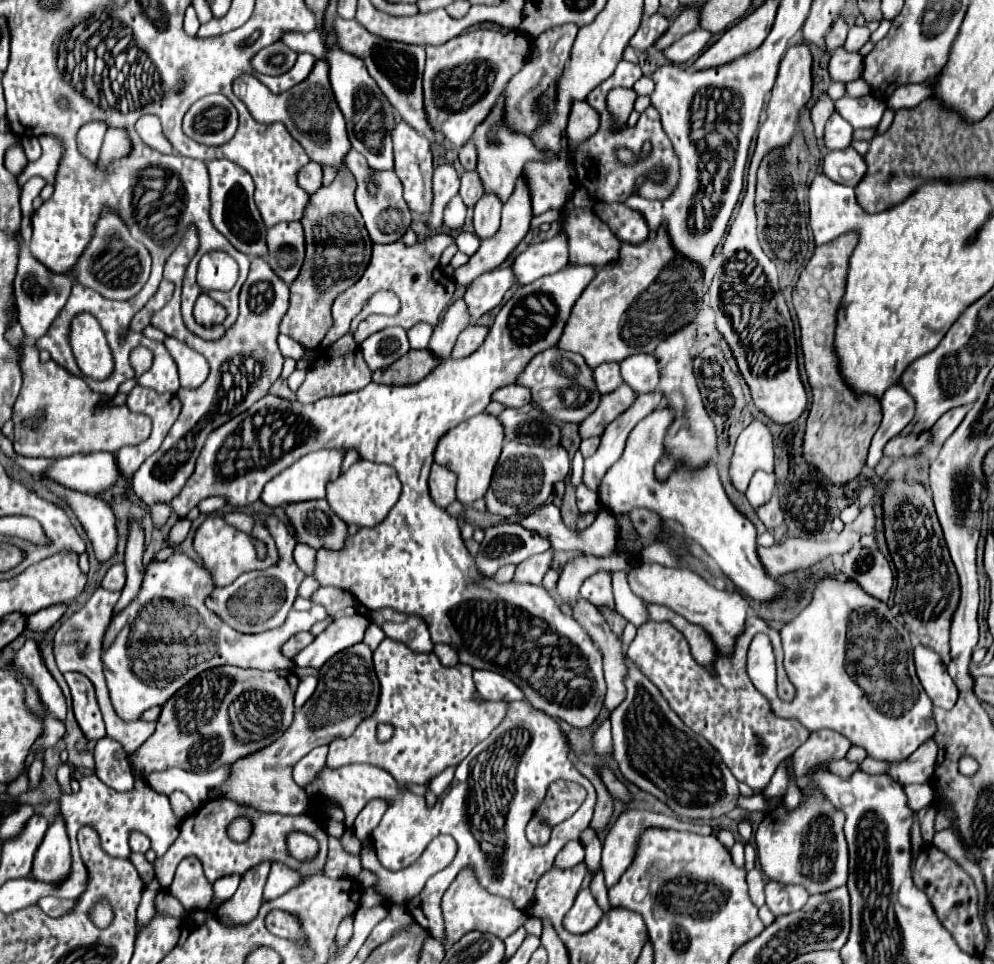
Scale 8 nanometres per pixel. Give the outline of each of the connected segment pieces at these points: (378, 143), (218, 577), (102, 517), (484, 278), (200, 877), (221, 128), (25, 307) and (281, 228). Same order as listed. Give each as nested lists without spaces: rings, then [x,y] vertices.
[[[317,30],[313,32],[287,32],[283,34],[283,42],[295,50],[295,52],[311,52],[317,60],[325,60],[329,64],[329,82],[331,90],[335,94],[337,106],[345,116],[347,122],[347,134],[351,140],[351,146],[361,152],[369,166],[373,170],[393,170],[393,140],[391,130],[395,128],[395,110],[385,98],[385,94],[379,90],[375,80],[369,76],[365,64],[359,58],[353,58],[353,54],[345,54],[337,48],[327,48],[321,42],[321,36]]]
[[[207,516],[205,522],[197,528],[195,532],[195,540],[193,540],[193,546],[197,550],[197,554],[203,558],[203,566],[207,570],[211,570],[213,574],[213,580],[215,580],[215,586],[229,586],[231,582],[235,582],[237,576],[249,572],[249,570],[263,570],[263,568],[269,568],[273,566],[273,562],[277,562],[277,548],[273,546],[273,538],[271,534],[261,526],[261,518],[259,516],[253,516],[255,518],[255,540],[263,542],[267,546],[267,554],[265,558],[259,558],[257,556],[257,550],[253,546],[253,540],[251,540],[251,534],[245,534],[233,526],[229,526],[223,518],[217,518],[217,516]]]
[[[45,480],[45,484],[59,496],[63,496],[73,512],[77,514],[77,518],[81,520],[97,560],[105,562],[115,554],[117,548],[117,530],[115,530],[115,516],[111,512],[111,506],[91,494],[81,494],[81,492],[73,492],[73,490],[63,490],[63,486],[57,486],[55,482]]]
[[[509,268],[491,270],[491,272],[485,272],[479,278],[475,278],[463,294],[467,312],[469,312],[469,324],[475,324],[485,312],[499,306],[503,300],[503,294],[513,284],[515,284],[513,272]]]
[[[193,856],[181,860],[169,892],[183,904],[187,912],[205,910],[213,902],[213,886],[207,882],[201,862]]]
[[[219,96],[197,100],[183,118],[183,132],[207,146],[219,146],[233,138],[237,130],[237,108]]]
[[[29,218],[21,220],[21,236],[23,236],[23,252],[19,254],[19,266],[17,266],[17,274],[13,280],[15,304],[19,308],[19,322],[25,330],[25,336],[31,340],[39,340],[41,336],[47,334],[49,326],[63,310],[63,306],[71,294],[73,272],[71,274],[53,274],[51,270],[47,270],[43,264],[39,264],[29,254],[29,238],[31,238],[31,220]]]
[[[281,222],[267,230],[269,256],[267,264],[271,270],[291,284],[303,266],[305,258],[305,240],[301,222]]]

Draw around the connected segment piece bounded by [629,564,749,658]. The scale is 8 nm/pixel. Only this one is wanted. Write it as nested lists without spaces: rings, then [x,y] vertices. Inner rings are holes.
[[[651,564],[643,568],[633,568],[629,572],[631,590],[643,598],[647,604],[661,604],[681,614],[693,624],[699,624],[705,632],[711,634],[721,656],[731,658],[735,652],[737,638],[745,632],[745,618],[749,612],[749,602],[739,592],[717,590],[713,584],[703,580],[691,570],[665,568],[661,564]]]

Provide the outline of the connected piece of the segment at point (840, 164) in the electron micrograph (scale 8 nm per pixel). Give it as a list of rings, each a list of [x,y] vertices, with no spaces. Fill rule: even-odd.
[[[849,146],[845,150],[829,152],[823,158],[823,174],[837,182],[837,184],[847,184],[847,186],[857,186],[859,180],[863,178],[867,166],[865,160]]]

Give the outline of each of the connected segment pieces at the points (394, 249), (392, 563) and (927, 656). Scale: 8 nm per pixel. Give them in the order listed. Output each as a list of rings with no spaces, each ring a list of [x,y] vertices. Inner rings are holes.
[[[433,234],[433,236],[429,236],[423,242],[417,242],[413,246],[405,246],[401,240],[399,242],[393,242],[393,244],[373,244],[369,266],[365,268],[365,272],[359,278],[359,282],[355,286],[351,286],[349,290],[341,292],[335,298],[335,302],[331,306],[331,312],[333,312],[333,328],[323,338],[321,346],[323,348],[329,348],[337,338],[341,338],[343,334],[349,332],[351,320],[361,312],[361,308],[369,300],[369,296],[375,294],[377,290],[381,290],[381,286],[385,286],[385,274],[393,274],[393,292],[397,292],[397,296],[401,300],[401,310],[393,318],[387,318],[387,316],[369,316],[367,320],[363,320],[363,326],[359,326],[355,330],[355,334],[353,334],[355,336],[355,342],[361,344],[373,332],[379,332],[379,330],[383,330],[387,326],[401,326],[405,330],[409,330],[411,326],[415,326],[419,322],[437,326],[441,314],[451,304],[453,294],[457,290],[455,280],[451,280],[439,268],[439,258],[441,258],[443,250],[447,246],[451,246],[453,242],[455,242],[455,238],[451,234]]]
[[[567,266],[557,274],[543,276],[533,284],[517,288],[513,298],[499,310],[485,342],[471,356],[461,360],[447,358],[413,386],[383,386],[371,382],[359,392],[321,398],[315,404],[301,404],[297,400],[291,402],[275,394],[263,396],[249,408],[249,414],[243,412],[229,420],[225,426],[217,428],[213,434],[209,434],[197,458],[193,476],[189,478],[181,494],[171,500],[171,508],[181,518],[207,496],[221,496],[233,508],[249,506],[259,500],[263,486],[271,478],[275,478],[279,472],[283,472],[287,466],[291,466],[305,454],[323,448],[355,448],[363,460],[393,466],[403,484],[403,494],[399,496],[399,502],[391,508],[389,516],[381,524],[373,528],[361,528],[355,536],[349,536],[345,550],[319,550],[313,570],[315,580],[321,586],[337,586],[349,590],[369,610],[395,606],[401,612],[421,614],[429,626],[431,640],[435,644],[449,644],[457,652],[461,664],[469,664],[475,670],[491,670],[503,674],[523,690],[525,700],[535,710],[541,710],[555,720],[563,720],[569,726],[589,728],[599,716],[605,698],[601,650],[597,650],[589,634],[573,620],[571,614],[565,614],[559,608],[553,594],[547,592],[543,586],[525,586],[513,582],[495,584],[489,578],[477,578],[477,570],[473,570],[473,556],[461,540],[459,522],[455,516],[447,514],[443,508],[433,504],[433,500],[429,498],[427,476],[433,464],[433,452],[437,448],[437,442],[457,424],[465,422],[475,414],[481,414],[489,404],[489,394],[493,394],[493,390],[507,384],[515,384],[513,378],[517,378],[521,366],[525,366],[525,362],[529,362],[533,354],[539,354],[539,350],[547,350],[557,344],[557,338],[561,336],[565,318],[569,318],[573,302],[581,296],[593,276],[595,268]],[[245,418],[253,420],[253,432],[261,444],[261,450],[249,450],[249,444],[243,442],[241,448],[235,450],[235,454],[219,452],[223,442],[239,430]]]
[[[919,644],[913,650],[913,658],[915,658],[919,682],[925,688],[927,696],[931,698],[933,706],[943,708],[943,710],[951,710],[957,702],[959,690],[957,690],[955,682],[951,680],[951,676],[947,674],[947,668],[941,662],[939,654],[935,650]]]

